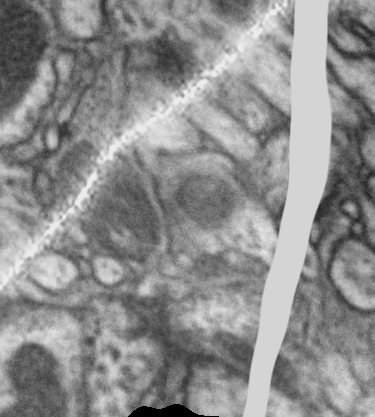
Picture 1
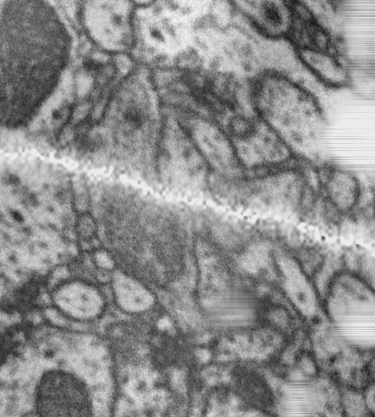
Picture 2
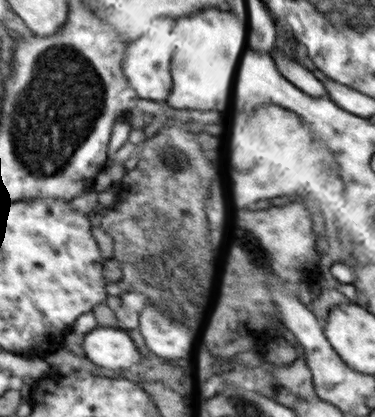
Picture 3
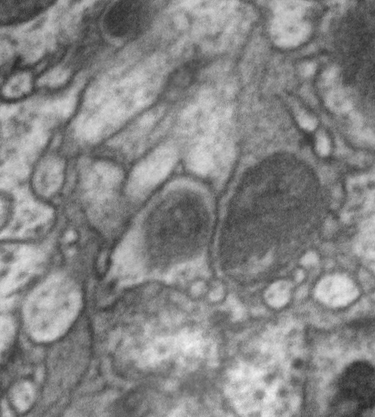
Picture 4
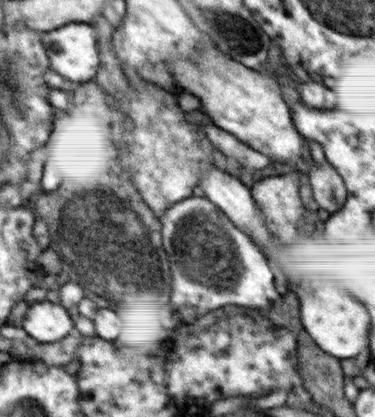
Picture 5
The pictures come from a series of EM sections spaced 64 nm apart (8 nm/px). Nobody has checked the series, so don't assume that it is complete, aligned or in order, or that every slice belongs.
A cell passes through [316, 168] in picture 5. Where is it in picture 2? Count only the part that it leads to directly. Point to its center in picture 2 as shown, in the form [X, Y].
[342, 186]

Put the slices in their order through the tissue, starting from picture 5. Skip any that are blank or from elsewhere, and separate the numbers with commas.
5, 4, 1, 2, 3

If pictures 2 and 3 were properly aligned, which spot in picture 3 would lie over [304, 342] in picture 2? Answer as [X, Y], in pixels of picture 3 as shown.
[306, 371]

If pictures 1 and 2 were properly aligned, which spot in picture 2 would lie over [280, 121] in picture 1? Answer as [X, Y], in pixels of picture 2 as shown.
[287, 154]

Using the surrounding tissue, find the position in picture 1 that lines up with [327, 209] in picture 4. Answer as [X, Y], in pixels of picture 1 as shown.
[50, 204]

